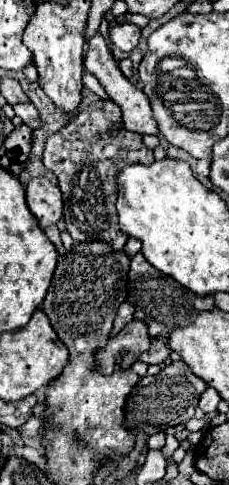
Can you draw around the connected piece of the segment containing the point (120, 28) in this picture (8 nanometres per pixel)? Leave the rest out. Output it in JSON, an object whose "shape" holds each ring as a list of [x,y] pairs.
{"shape":[[[115,24],[111,26],[111,42],[123,52],[133,52],[139,46],[141,28],[135,24]]]}

